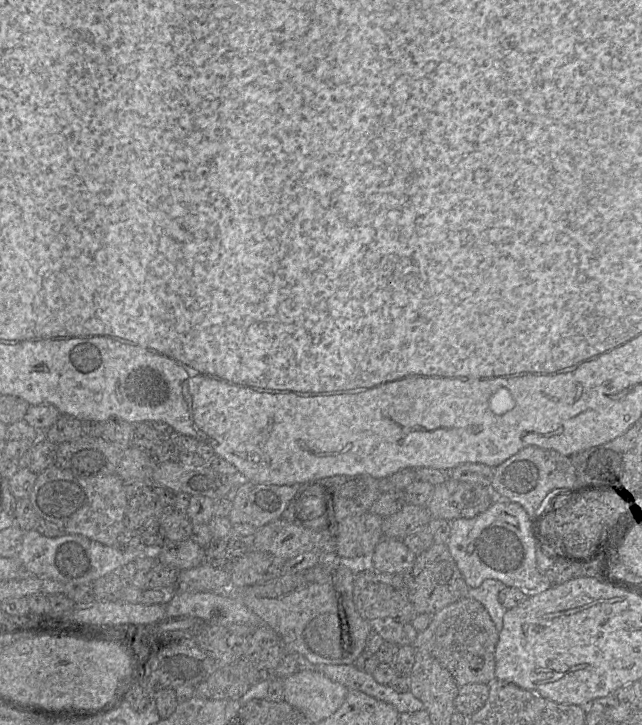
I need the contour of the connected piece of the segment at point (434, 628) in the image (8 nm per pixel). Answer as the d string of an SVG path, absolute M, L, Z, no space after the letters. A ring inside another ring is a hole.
M465 597L432 615L429 626L418 632L414 649L430 653L454 678L457 685L472 683L489 685L495 678L495 649L499 640L487 609L479 601Z

